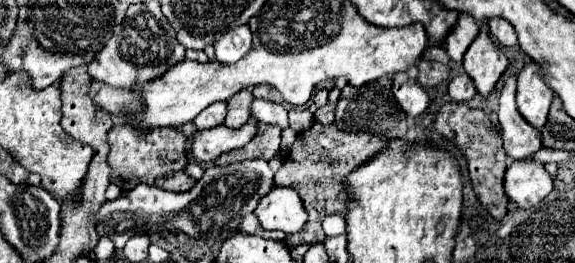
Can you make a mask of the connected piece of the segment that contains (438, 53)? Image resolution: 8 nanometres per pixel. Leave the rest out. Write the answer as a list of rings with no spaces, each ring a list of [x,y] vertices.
[[[432,43],[432,45],[426,49],[424,59],[432,59],[432,61],[440,61],[440,63],[450,63],[450,57],[448,57],[444,45],[438,45],[438,43],[436,43],[436,45]]]

